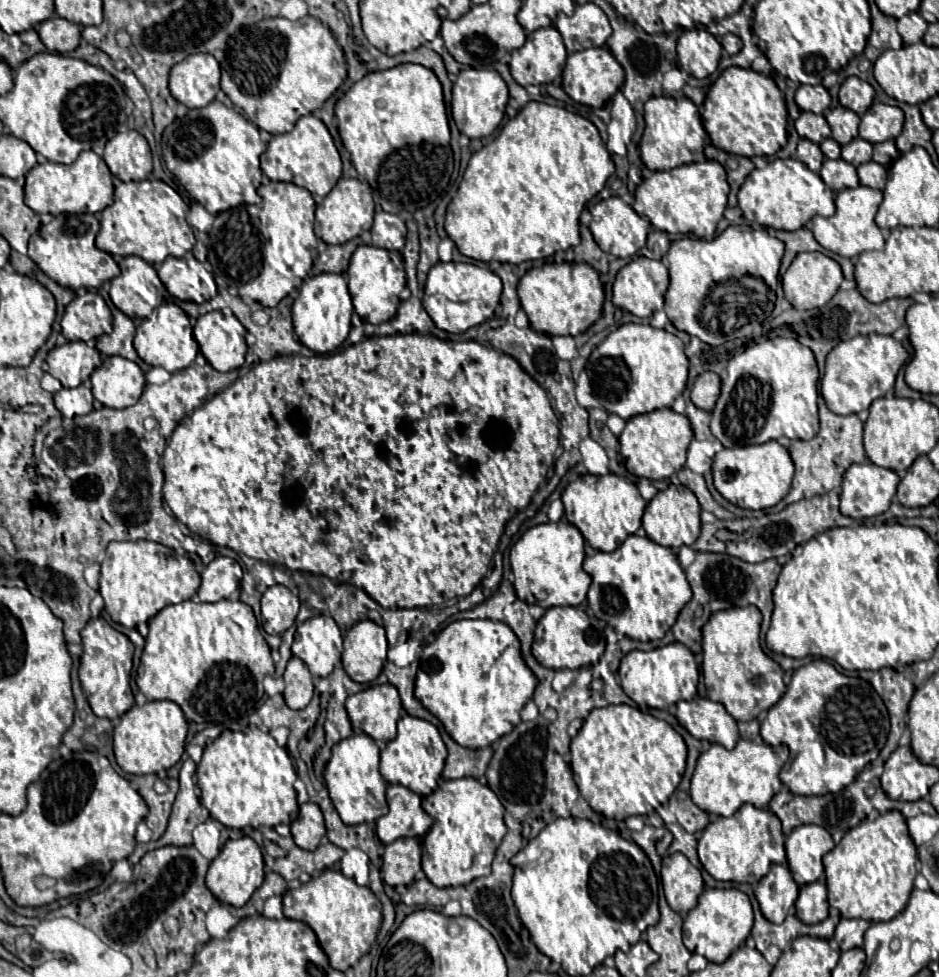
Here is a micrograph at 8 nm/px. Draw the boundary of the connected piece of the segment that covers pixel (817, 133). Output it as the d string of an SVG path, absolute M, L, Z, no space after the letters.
M802 111L796 119L796 131L802 139L810 139L812 143L822 143L830 137L830 127L824 115L816 115L810 111Z

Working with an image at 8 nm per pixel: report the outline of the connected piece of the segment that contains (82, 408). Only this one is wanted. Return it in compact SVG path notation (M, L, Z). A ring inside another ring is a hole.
M78 385L74 389L62 389L62 391L54 393L54 403L64 417L86 415L94 409L92 407L92 403L94 403L92 391L86 385Z

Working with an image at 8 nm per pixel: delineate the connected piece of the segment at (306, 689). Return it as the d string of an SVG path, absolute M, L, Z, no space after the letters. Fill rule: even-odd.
M292 657L284 672L284 701L290 709L304 709L314 693L312 675L306 667L306 663L298 657Z

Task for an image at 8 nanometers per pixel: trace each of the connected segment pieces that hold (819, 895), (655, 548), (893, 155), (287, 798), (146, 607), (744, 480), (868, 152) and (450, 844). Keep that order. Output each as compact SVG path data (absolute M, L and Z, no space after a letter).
M822 881L810 883L800 889L796 901L796 915L804 923L820 923L828 917L828 899L826 899L826 885Z
M628 535L626 541L610 551L588 557L584 571L592 575L588 591L588 605L592 613L608 623L616 633L622 633L636 641L662 639L666 631L676 623L680 609L690 601L692 591L686 581L684 569L676 555L648 537Z
M894 141L874 145L874 161L876 163L880 163L884 167L890 167L894 163L894 159L898 159L898 157L900 157L900 151L898 151Z
M250 727L248 731L224 731L214 739L202 755L196 769L200 801L210 811L212 819L218 819L224 827L244 829L244 827L276 827L280 823L292 823L298 817L298 801L294 781L298 779L294 763L284 747L280 747L270 733Z
M112 541L106 549L106 559L102 561L102 575L100 575L100 595L104 597L106 611L110 613L112 621L124 627L136 627L152 619L160 609L170 603L180 603L192 599L200 587L200 575L194 569L194 563L188 557L177 555L172 549L152 543L152 541Z
M776 441L750 445L750 447L736 447L736 449L722 449L714 457L714 485L716 489L734 505L742 509L766 509L774 507L788 491L794 475L792 459Z
M856 137L842 147L842 159L852 163L854 167L858 167L862 163L868 163L872 159L872 145L868 141Z
M472 777L442 781L424 797L422 809L434 819L432 829L422 839L422 869L436 887L460 887L478 877L490 875L490 865L498 845L506 835L504 805L498 795Z

